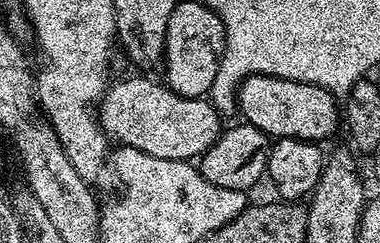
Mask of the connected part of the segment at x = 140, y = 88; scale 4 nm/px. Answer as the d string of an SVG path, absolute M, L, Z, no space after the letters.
M130 76L127 80L120 81L119 84L111 83L106 95L102 97L100 103L97 105L96 117L102 131L106 133L111 141L118 140L114 142L117 142L119 145L135 148L144 154L152 154L152 158L168 158L169 160L185 160L187 162L193 161L195 158L201 158L218 141L219 136L224 131L224 123L222 124L223 117L214 109L209 99L199 98L197 96L181 96L173 92L171 88L166 87L165 83L158 81L157 84L156 81L149 80L146 76Z

